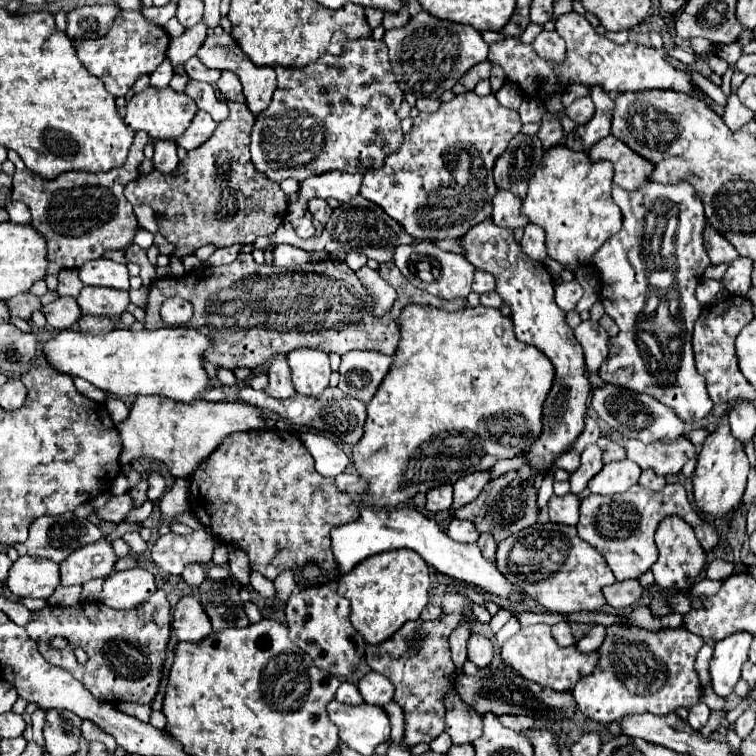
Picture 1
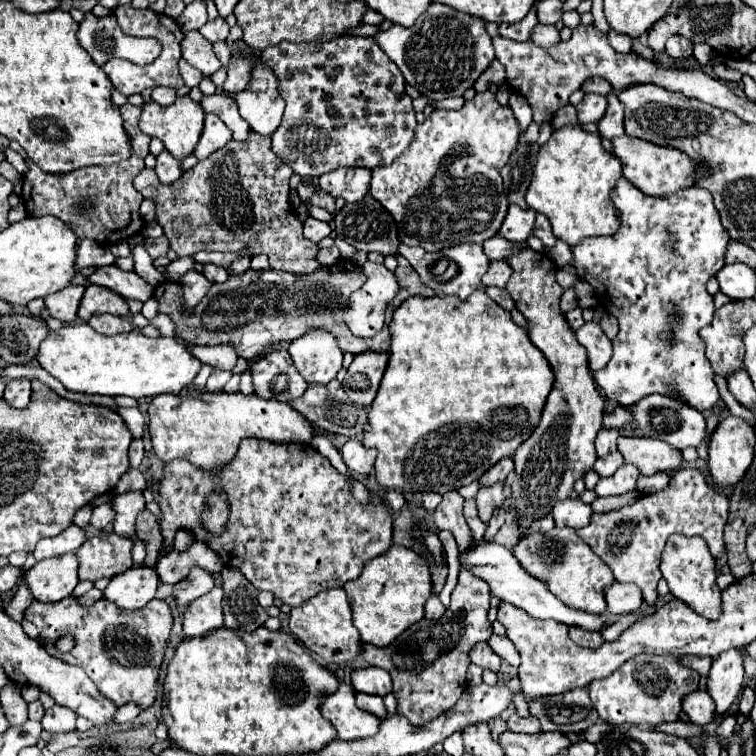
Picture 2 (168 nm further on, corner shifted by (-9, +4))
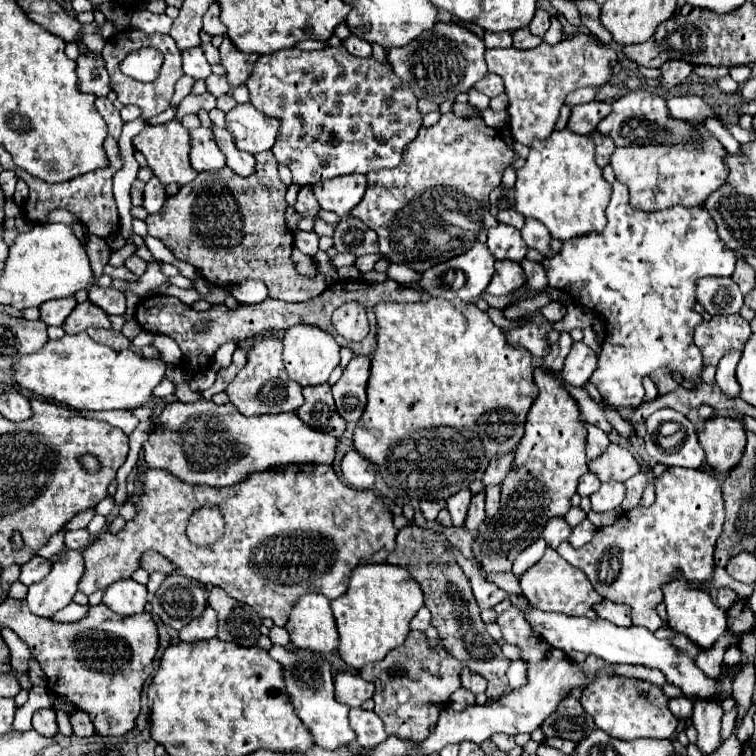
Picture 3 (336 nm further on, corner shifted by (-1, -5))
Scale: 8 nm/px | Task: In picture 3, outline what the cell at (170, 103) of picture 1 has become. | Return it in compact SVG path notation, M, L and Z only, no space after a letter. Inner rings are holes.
M170 120L168 124L160 124L160 126L146 126L140 134L132 138L132 146L144 154L148 166L152 168L154 176L162 182L162 186L168 186L168 184L184 186L192 182L198 174L188 160L188 152L190 152L188 130L178 120Z

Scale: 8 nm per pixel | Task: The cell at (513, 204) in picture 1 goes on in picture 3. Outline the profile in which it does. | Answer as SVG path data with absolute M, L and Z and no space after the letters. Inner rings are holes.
M498 224L488 230L488 248L496 260L514 260L520 262L526 256L526 242L520 236L520 230L506 224Z

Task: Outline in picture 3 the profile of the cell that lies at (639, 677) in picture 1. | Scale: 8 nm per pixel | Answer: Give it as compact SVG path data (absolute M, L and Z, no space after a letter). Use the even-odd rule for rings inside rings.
M624 676L596 678L582 690L580 704L594 718L600 730L618 740L670 738L678 728L678 720L668 710L668 696L662 692L662 688L636 678Z

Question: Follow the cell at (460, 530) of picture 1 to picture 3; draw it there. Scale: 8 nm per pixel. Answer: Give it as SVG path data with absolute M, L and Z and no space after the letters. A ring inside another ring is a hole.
M466 488L466 490L456 492L454 496L450 496L450 500L446 500L446 508L448 508L448 512L452 514L454 526L462 526L462 524L464 524L470 498L472 498L472 492L470 492L470 488Z

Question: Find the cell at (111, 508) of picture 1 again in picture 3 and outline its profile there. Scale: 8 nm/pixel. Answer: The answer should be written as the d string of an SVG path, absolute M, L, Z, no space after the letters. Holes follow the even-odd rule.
M74 530L74 532L66 532L64 536L64 546L68 550L84 550L88 542L90 542L88 530Z

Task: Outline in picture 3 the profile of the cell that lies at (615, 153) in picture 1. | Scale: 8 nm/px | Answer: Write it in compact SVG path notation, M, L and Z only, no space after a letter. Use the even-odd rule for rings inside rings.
M690 122L694 124L694 128L698 128L698 136L700 136L700 144L702 148L698 148L698 144L672 144L672 146L628 146L628 148L616 148L616 152L610 158L610 166L616 172L616 180L626 184L630 190L630 204L638 210L646 210L646 212L654 212L654 210L662 210L662 208L672 208L672 206L702 206L706 202L706 196L710 196L712 192L716 192L718 188L722 188L722 184L726 184L728 178L728 168L726 168L726 148L706 130L706 126L702 122Z

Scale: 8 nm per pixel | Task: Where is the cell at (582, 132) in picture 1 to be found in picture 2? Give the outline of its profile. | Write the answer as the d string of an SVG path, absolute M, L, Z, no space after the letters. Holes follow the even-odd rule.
M610 93L610 95L608 95L608 109L606 109L604 117L598 121L600 135L604 135L606 139L612 139L612 137L622 135L622 133L624 133L622 117L624 117L622 103L620 103L620 99L618 99L614 93Z

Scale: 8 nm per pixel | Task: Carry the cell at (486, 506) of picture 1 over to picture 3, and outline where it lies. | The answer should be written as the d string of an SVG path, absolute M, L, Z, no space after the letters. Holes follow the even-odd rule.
M478 492L478 494L472 496L472 502L470 502L470 508L468 508L464 526L468 530L476 530L484 520L486 520L486 514L484 514L484 492Z

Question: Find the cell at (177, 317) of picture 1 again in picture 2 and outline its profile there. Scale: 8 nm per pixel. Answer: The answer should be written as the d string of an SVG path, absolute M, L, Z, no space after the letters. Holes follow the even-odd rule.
M190 269L188 273L184 273L180 279L180 285L184 289L184 307L188 311L194 311L194 307L202 301L202 297L210 289L210 281L196 269Z

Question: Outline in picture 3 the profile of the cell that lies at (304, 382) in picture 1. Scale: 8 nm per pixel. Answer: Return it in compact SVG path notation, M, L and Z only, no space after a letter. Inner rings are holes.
M296 324L284 334L284 366L288 376L300 386L318 386L328 380L330 372L340 364L340 346L334 336L318 326Z

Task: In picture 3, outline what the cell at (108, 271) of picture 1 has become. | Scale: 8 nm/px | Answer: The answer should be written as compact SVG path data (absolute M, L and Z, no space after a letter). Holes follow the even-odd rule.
M90 288L90 302L102 308L106 314L124 314L126 312L126 298L120 290L112 288Z

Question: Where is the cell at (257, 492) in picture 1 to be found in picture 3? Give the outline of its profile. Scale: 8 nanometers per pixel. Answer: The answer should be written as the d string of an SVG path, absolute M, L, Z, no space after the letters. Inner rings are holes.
M290 464L290 466L280 466L280 468L276 468L276 470L266 470L266 472L260 472L260 474L250 474L246 480L242 480L242 482L238 482L238 484L234 484L234 486L226 486L226 488L192 486L192 484L186 484L186 482L178 480L176 476L172 476L172 474L166 472L166 470L146 470L144 482L142 482L142 494L140 494L140 500L138 500L138 504L136 504L136 512L140 512L140 514L138 514L134 520L126 522L124 530L120 530L118 536L116 536L116 534L110 534L110 532L102 532L90 546L84 548L82 556L84 556L84 560L86 560L86 572L84 572L82 580L80 580L80 592L84 592L84 594L90 596L90 594L96 592L96 590L106 590L110 584L114 584L114 582L118 582L118 580L128 580L128 578L132 576L132 572L140 568L140 556L142 556L146 550L154 550L154 552L160 552L162 556L166 556L170 562L174 562L174 564L178 566L178 570L182 570L188 578L194 578L194 580L200 582L200 584L212 584L212 586L224 588L226 594L228 594L230 598L234 598L234 600L238 600L238 602L242 602L242 604L252 606L252 608L258 612L260 618L272 618L272 622L274 622L276 626L284 626L284 624L286 624L292 606L298 602L300 596L304 596L304 594L308 594L308 592L324 594L328 600L334 600L334 598L342 596L342 594L346 592L346 588L348 588L348 578L350 578L352 570L354 570L358 564L372 560L374 556L376 556L376 564L378 564L378 562L384 562L386 556L396 548L396 534L398 534L398 530L396 530L394 524L392 524L392 514L388 512L386 504L382 502L382 498L380 498L376 492L372 492L372 490L354 490L354 488L342 484L340 478L334 474L334 468L332 468L332 466L326 466L326 464ZM206 502L208 502L208 506L218 506L218 508L220 508L220 512L222 512L222 516L224 516L224 536L222 536L222 540L216 542L214 546L210 546L210 548L200 548L200 546L196 546L196 544L192 544L192 542L188 540L188 536L186 536L186 524L188 524L190 514L196 512L196 510L200 510L202 506L206 506Z

